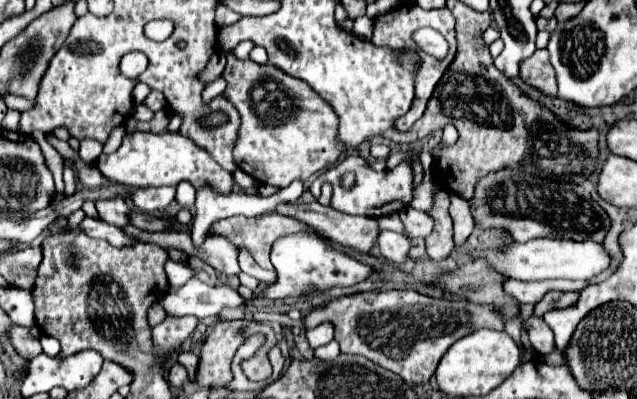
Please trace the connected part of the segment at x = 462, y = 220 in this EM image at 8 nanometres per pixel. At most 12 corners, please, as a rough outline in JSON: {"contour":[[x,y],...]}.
{"contour":[[449,193],[455,249],[463,247],[475,221],[469,203]]}

